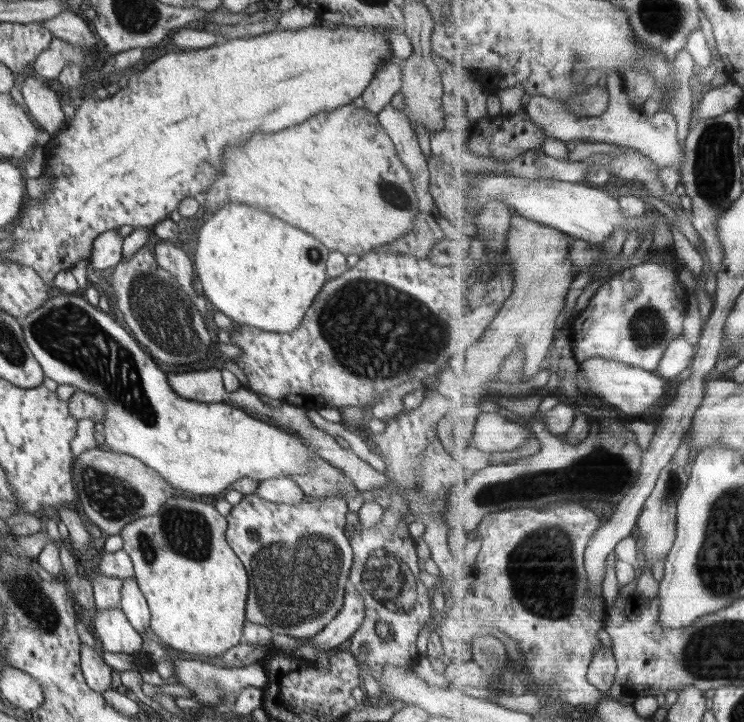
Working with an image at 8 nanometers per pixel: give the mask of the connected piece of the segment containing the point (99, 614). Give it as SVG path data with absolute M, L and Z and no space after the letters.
M121 608L97 609L88 616L88 620L96 626L101 650L129 655L141 652L143 638L129 623Z

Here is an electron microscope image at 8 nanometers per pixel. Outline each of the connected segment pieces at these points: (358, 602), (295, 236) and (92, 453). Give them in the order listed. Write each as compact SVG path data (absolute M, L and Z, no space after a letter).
M349 587L344 597L344 606L336 618L321 630L310 641L310 646L316 650L335 649L350 640L352 635L360 628L365 618L364 599L354 587Z
M228 204L224 205L220 210L217 210L211 218L208 218L202 227L196 232L197 244L196 252L194 252L193 265L195 266L195 274L202 284L204 296L209 300L218 310L218 312L226 315L232 320L235 327L250 326L253 329L264 330L264 332L274 332L278 334L293 332L300 328L304 316L310 305L314 303L314 299L318 297L320 289L327 281L327 258L329 255L329 248L322 244L315 236L294 228L290 224L284 224L280 218L274 216L272 213L264 209L242 204Z
M100 448L89 449L75 457L72 478L79 496L78 501L84 510L84 517L91 520L101 532L109 535L121 534L122 529L137 518L156 514L169 498L179 494L175 486L169 485L164 477L136 457L114 451L104 451Z

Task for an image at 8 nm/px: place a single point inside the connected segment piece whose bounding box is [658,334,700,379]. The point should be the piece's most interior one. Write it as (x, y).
(681, 355)

